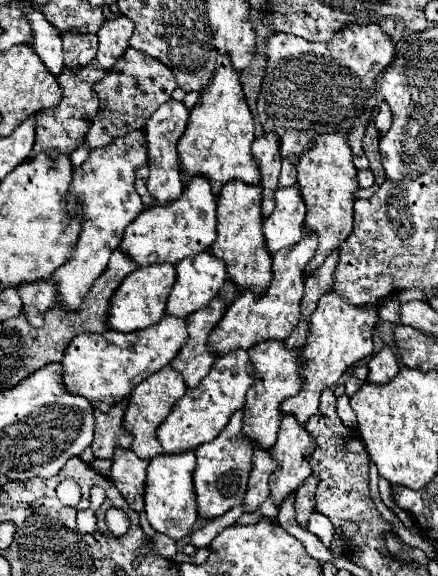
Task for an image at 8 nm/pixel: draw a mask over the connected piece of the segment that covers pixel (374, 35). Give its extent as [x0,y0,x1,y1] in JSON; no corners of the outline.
[257,22,395,188]

